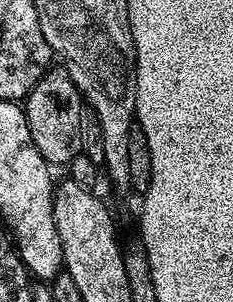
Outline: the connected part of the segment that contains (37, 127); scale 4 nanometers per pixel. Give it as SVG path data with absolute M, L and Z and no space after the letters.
M61 67L47 69L42 78L34 84L33 91L24 99L24 108L28 119L28 131L32 131L32 143L36 143L36 151L40 151L40 155L45 159L47 165L51 167L57 167L57 165L69 166L70 161L83 152L82 109L84 113L84 102L82 94L72 83L66 69Z

